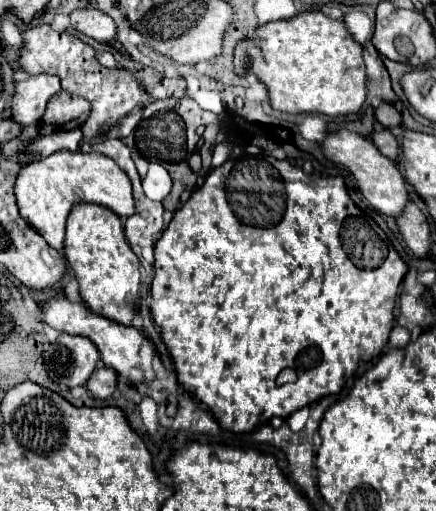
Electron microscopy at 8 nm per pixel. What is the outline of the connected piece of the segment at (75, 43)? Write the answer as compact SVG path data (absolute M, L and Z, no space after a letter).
M38 24L38 26L24 32L24 48L20 52L20 64L28 74L54 74L54 76L58 76L62 82L62 90L66 90L70 96L80 96L80 98L90 102L92 112L90 112L88 120L82 124L82 132L84 132L86 140L100 138L104 134L102 128L106 122L112 122L112 126L116 126L124 116L128 116L134 110L134 106L140 102L140 96L144 94L144 88L140 86L140 82L134 78L134 74L130 70L126 70L126 68L104 68L96 58L96 50L90 44L84 44L74 34L56 32L48 24Z

